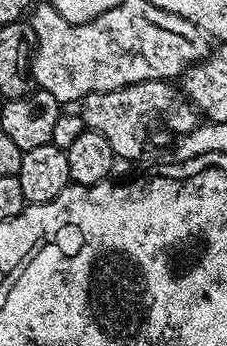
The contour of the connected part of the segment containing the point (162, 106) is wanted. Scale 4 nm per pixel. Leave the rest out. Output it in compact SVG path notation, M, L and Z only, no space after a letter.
M142 81L117 91L97 91L85 95L81 102L83 124L90 132L105 135L109 147L113 147L119 159L139 157L146 151L147 145L170 146L176 139L182 139L198 129L201 124L195 106L173 86L165 81Z

